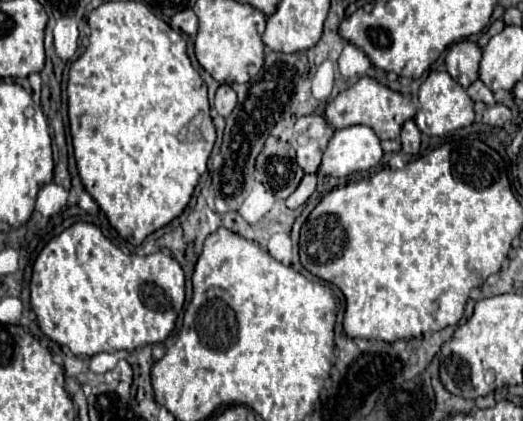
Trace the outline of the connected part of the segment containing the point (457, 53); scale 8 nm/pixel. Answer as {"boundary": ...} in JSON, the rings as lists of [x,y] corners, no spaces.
{"boundary":[[[471,40],[453,44],[445,56],[447,72],[463,88],[469,88],[469,84],[479,78],[477,74],[479,60],[481,60],[481,48],[477,46],[477,42],[471,42]]]}

